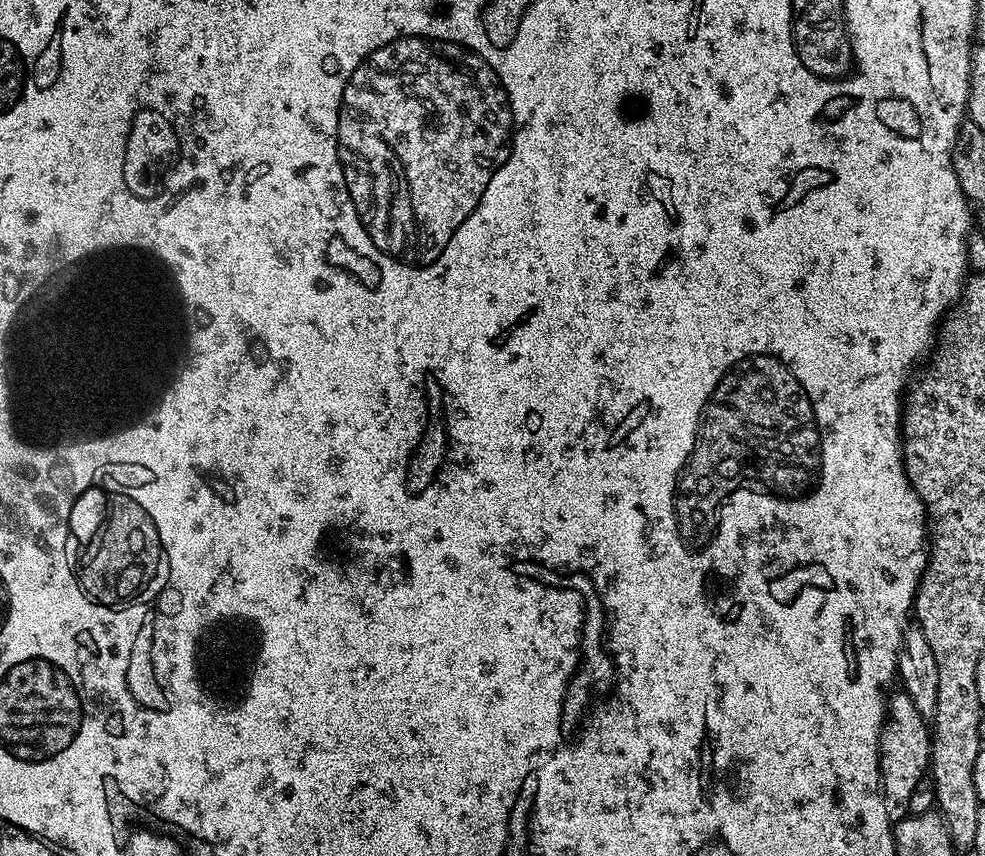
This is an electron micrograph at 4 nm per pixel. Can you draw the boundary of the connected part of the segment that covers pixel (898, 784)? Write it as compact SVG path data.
M894 692L887 701L886 719L880 731L880 786L884 789L886 814L895 822L909 815L910 794L929 771L932 738L929 721L918 712L906 692Z

